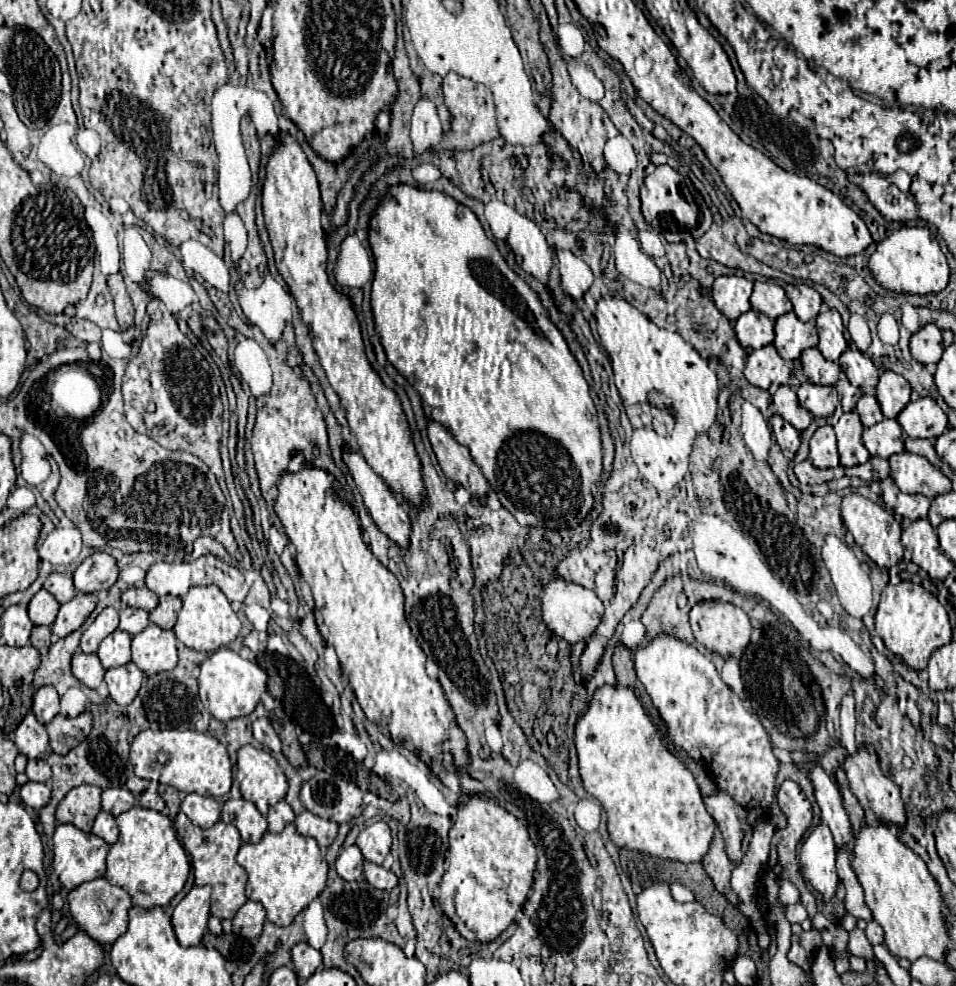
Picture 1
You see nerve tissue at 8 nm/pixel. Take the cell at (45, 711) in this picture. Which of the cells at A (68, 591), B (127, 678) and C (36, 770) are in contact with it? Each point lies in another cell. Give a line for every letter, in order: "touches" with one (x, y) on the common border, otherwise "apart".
A: apart
B: apart
C: apart

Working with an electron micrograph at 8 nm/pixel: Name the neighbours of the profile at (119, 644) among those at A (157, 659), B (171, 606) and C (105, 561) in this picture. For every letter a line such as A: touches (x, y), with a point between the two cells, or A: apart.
A: touches (130, 647)
B: apart
C: apart

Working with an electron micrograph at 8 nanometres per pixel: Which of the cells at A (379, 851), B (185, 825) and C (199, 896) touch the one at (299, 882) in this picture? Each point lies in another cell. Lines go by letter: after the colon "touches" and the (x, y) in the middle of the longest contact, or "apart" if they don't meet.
A: apart
B: touches (243, 870)
C: apart

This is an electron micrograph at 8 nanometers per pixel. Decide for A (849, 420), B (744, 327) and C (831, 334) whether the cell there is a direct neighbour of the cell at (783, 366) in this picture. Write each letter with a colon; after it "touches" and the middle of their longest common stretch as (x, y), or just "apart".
A: apart
B: touches (761, 347)
C: apart

